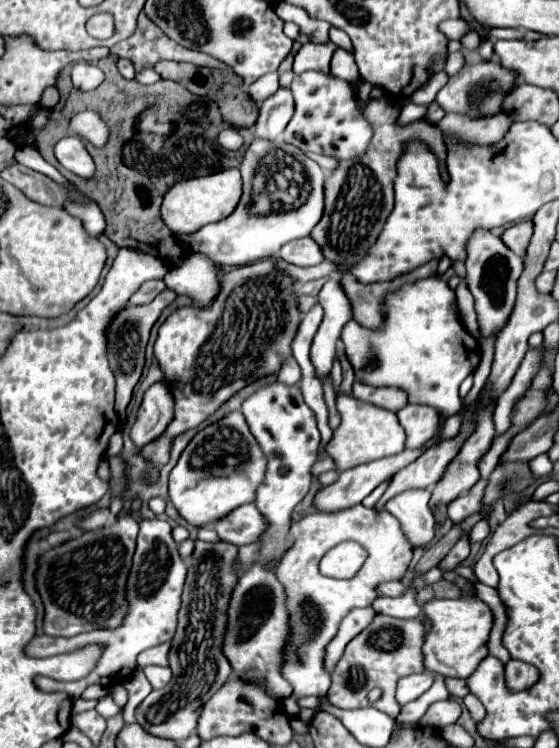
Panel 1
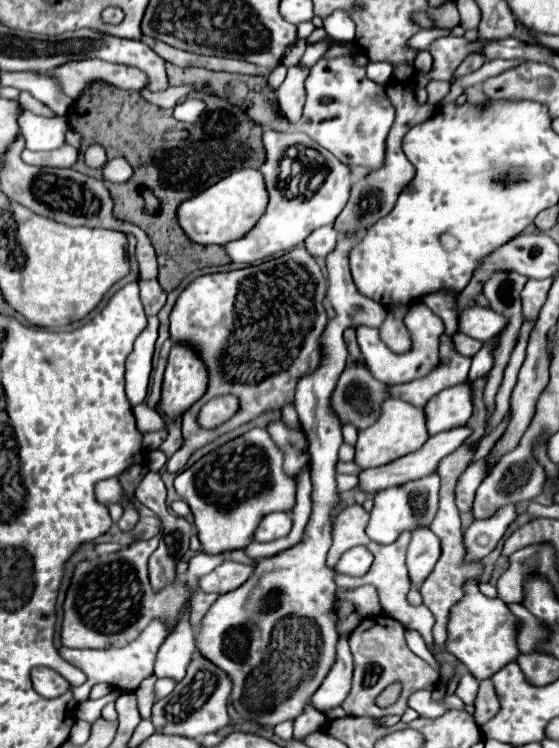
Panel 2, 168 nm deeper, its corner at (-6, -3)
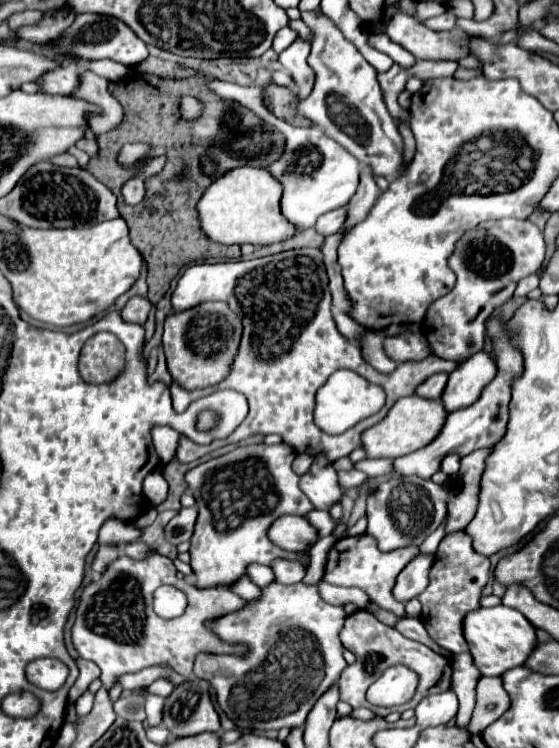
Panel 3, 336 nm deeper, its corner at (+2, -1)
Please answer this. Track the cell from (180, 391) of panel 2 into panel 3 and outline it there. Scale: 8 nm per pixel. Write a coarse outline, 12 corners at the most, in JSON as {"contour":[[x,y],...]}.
{"contour":[[227,302],[165,318],[163,348],[187,390],[219,384],[239,350]]}

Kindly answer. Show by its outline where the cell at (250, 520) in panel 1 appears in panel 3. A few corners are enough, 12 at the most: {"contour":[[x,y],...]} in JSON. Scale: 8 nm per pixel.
{"contour":[[301,516],[277,518],[271,542],[283,550],[309,550],[317,530]]}

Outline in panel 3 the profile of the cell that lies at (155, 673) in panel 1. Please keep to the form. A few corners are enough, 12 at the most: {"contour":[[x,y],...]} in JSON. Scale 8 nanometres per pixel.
{"contour":[[141,688],[141,694],[147,710],[147,724],[159,726],[163,718],[165,700],[155,694],[145,694]]}

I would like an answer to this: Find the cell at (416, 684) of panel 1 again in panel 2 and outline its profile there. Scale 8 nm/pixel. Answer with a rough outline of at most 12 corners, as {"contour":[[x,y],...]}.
{"contour":[[431,690],[409,696],[409,708],[423,718],[439,718],[459,708],[457,696],[433,702]]}

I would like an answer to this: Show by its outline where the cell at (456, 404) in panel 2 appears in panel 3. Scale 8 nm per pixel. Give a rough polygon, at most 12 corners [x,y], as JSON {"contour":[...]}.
{"contour":[[487,352],[461,362],[441,402],[447,412],[473,404],[495,378]]}

